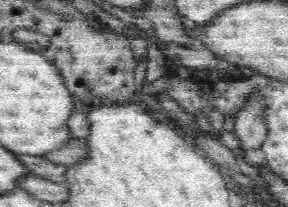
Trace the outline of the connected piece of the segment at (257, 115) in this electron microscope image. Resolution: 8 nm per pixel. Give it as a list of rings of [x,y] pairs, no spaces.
[[[249,98],[249,106],[235,116],[234,130],[241,143],[240,148],[248,150],[261,149],[268,135],[264,123],[264,113],[260,110],[260,99]]]

